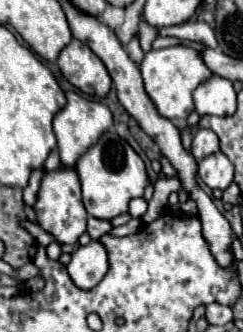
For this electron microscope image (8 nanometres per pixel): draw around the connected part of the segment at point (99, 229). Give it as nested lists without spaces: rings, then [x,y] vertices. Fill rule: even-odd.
[[[89,218],[89,222],[87,222],[87,234],[91,236],[91,240],[99,240],[103,234],[107,234],[109,230],[111,230],[113,226],[111,226],[111,222],[107,222],[107,220],[99,220],[99,218]]]

